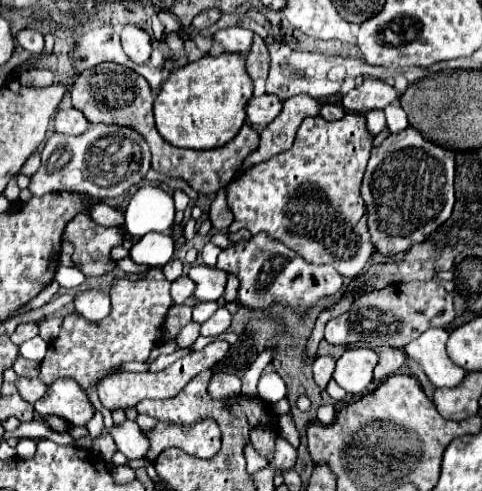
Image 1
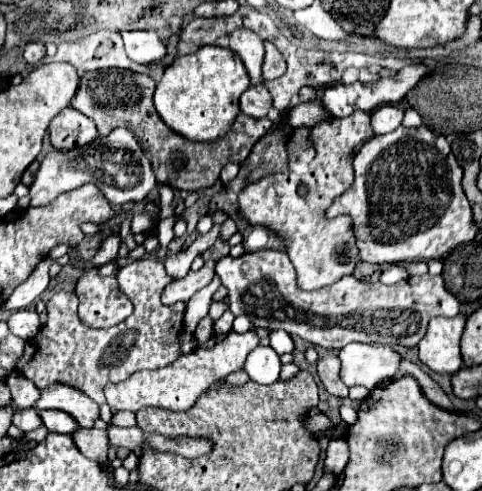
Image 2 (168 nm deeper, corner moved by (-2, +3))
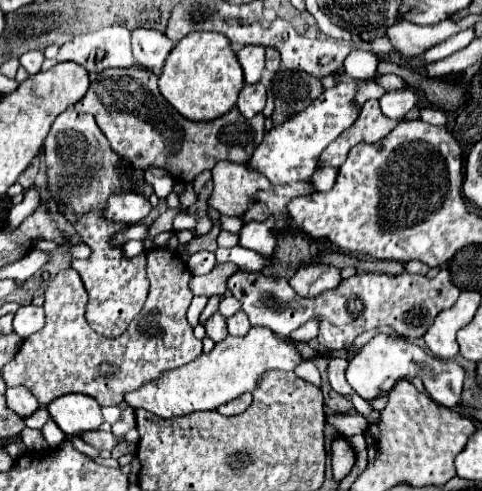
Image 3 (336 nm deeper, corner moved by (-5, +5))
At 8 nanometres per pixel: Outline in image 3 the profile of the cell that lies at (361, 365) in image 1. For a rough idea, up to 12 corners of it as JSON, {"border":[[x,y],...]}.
{"border":[[377,333],[349,361],[365,401],[419,377],[457,407],[465,371],[395,335]]}

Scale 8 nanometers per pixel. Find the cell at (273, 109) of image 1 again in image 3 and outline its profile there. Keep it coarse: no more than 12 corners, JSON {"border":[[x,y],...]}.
{"border":[[263,83],[245,85],[237,109],[245,119],[261,113],[267,101]]}

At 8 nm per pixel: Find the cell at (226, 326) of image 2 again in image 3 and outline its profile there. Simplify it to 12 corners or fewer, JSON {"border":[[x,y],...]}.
{"border":[[245,311],[227,319],[231,335],[245,335],[251,329]]}

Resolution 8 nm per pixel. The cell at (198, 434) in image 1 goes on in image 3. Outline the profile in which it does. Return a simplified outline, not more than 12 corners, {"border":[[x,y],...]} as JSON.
{"border":[[101,429],[79,433],[95,449],[109,449],[121,441]]}

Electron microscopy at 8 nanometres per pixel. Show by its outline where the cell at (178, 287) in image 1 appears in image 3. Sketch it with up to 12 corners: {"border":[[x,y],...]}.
{"border":[[217,265],[191,279],[193,295],[223,297],[237,265]]}

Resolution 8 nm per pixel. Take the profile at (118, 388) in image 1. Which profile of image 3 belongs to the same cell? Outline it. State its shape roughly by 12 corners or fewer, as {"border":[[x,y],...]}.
{"border":[[251,327],[125,393],[133,409],[189,415],[293,371],[297,341]]}

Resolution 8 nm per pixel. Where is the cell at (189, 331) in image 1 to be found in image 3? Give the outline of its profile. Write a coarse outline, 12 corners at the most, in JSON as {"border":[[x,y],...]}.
{"border":[[215,313],[207,323],[207,337],[215,343],[223,341],[227,319]]}

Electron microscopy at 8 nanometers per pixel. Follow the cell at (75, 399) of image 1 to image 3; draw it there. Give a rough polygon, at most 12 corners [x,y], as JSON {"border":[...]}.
{"border":[[89,395],[57,397],[47,411],[67,437],[99,429]]}

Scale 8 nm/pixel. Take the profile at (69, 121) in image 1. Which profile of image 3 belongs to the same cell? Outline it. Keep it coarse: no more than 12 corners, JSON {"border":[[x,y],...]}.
{"border":[[65,109],[43,143],[47,189],[89,259],[87,323],[121,335],[149,293],[105,221],[113,193],[153,187],[119,167],[95,117]]}

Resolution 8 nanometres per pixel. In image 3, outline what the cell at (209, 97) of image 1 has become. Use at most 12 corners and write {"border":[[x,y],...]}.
{"border":[[221,33],[169,53],[161,95],[187,119],[235,107],[243,73]]}

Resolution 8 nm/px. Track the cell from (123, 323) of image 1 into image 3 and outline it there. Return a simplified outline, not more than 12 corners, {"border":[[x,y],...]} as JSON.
{"border":[[147,251],[151,291],[115,339],[83,317],[73,269],[45,327],[1,369],[39,407],[67,393],[119,405],[201,355],[183,259]]}

